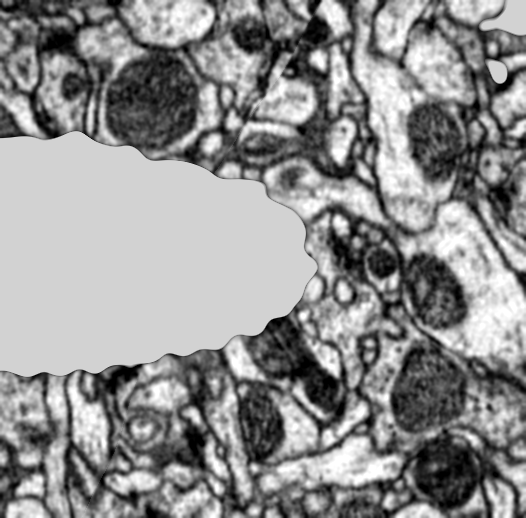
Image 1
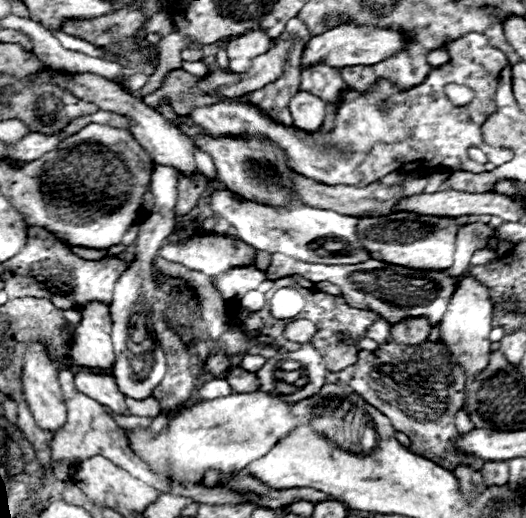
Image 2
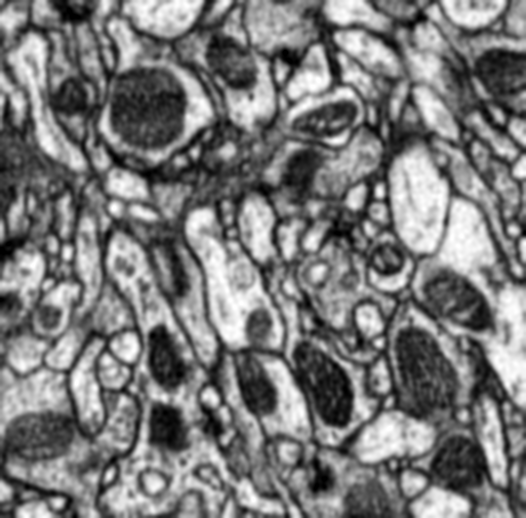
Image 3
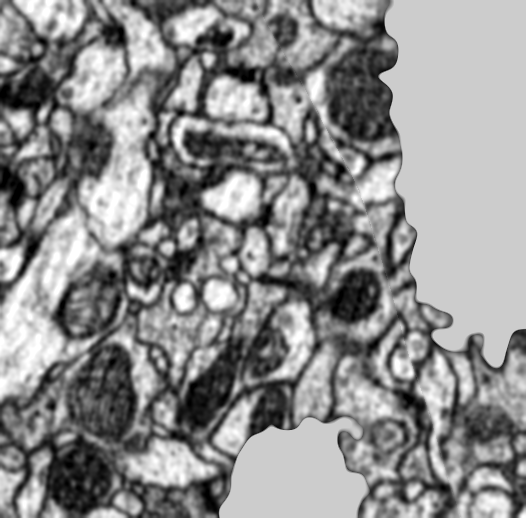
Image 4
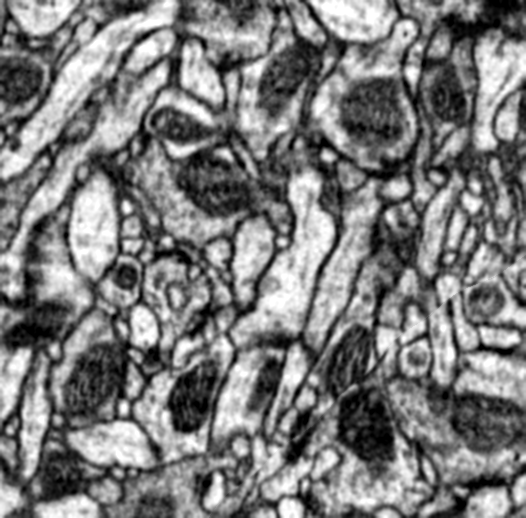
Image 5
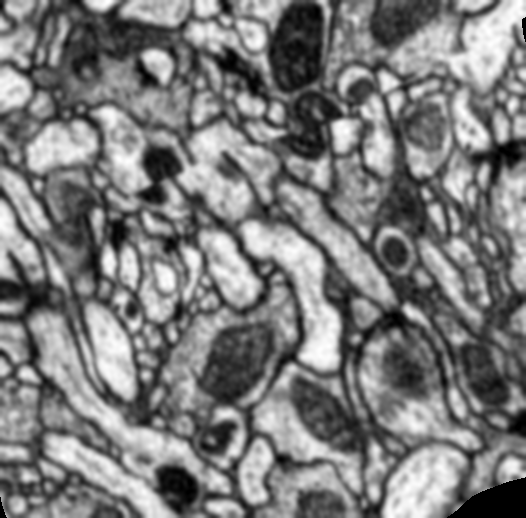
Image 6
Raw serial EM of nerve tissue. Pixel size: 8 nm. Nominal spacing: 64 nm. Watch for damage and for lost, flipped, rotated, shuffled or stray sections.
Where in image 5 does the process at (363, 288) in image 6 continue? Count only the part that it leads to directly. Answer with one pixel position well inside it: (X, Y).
(362, 207)

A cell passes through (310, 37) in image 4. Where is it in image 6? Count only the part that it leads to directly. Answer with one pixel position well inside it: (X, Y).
(306, 418)

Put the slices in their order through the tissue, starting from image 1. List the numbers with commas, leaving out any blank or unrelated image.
1, 4, 2, 3, 5, 6

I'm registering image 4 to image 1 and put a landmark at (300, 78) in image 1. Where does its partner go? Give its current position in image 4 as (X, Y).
(228, 84)

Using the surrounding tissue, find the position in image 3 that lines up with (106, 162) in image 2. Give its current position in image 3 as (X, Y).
(132, 135)

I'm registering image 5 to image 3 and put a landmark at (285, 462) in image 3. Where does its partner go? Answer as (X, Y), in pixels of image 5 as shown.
(236, 471)

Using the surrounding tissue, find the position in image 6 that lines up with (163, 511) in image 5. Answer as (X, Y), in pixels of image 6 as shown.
(95, 63)

